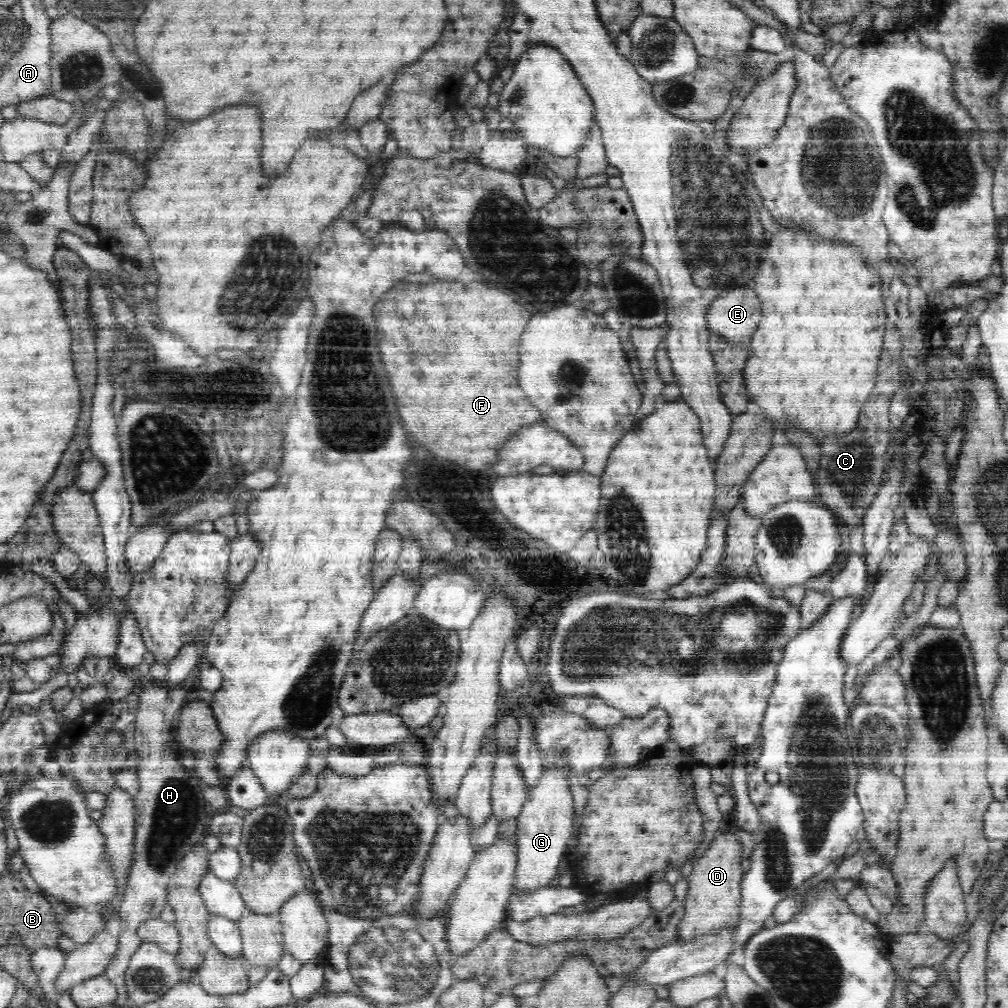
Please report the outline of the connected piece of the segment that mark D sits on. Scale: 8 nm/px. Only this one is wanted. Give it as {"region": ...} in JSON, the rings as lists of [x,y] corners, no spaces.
{"region":[[[726,834],[713,840],[703,856],[694,861],[694,867],[688,878],[688,895],[684,901],[685,913],[678,925],[677,941],[692,940],[694,936],[710,933],[710,930],[738,924],[742,902],[741,880],[745,875],[740,868],[742,851],[744,844],[740,844],[734,834]]]}

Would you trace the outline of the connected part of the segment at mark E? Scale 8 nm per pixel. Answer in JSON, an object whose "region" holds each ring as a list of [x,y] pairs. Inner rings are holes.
{"region":[[[732,286],[724,289],[712,302],[705,317],[707,327],[711,333],[721,335],[728,343],[749,347],[754,330],[758,328],[758,322],[762,317],[762,306],[754,287]]]}

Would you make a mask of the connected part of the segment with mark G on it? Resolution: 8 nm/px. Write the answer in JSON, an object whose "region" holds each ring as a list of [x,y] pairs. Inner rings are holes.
{"region":[[[554,768],[546,770],[544,776],[540,776],[538,785],[529,790],[527,802],[522,807],[518,820],[517,847],[518,858],[515,870],[513,888],[522,893],[534,893],[540,888],[547,888],[556,884],[558,866],[562,857],[570,854],[568,840],[573,834],[573,822],[575,820],[573,797],[570,787],[574,784],[568,782],[568,768]]]}

